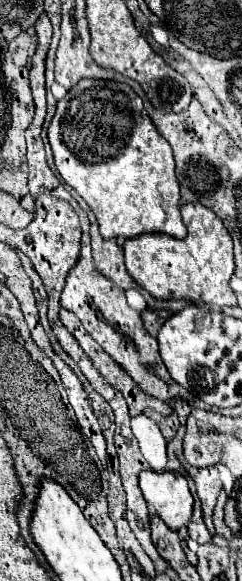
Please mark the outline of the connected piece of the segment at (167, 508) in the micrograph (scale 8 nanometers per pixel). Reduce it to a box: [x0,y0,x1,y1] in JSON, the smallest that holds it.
[140,470,194,530]

